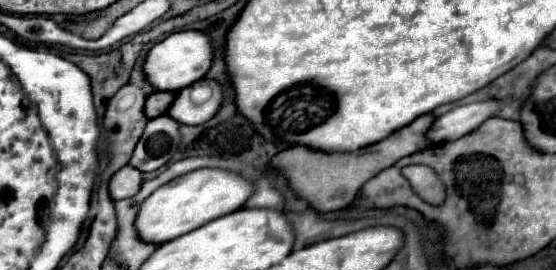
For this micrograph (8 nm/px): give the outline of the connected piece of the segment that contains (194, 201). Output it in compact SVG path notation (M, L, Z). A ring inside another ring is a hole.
M208 167L196 169L156 189L156 193L144 201L144 209L140 209L140 217L136 217L136 229L140 229L140 237L144 237L144 241L166 243L194 231L196 227L202 227L208 221L238 211L252 197L252 193L254 183L236 171Z

